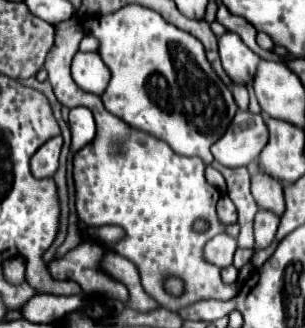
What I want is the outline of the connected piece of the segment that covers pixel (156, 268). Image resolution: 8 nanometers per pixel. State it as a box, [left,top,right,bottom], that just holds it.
[45,18,239,312]

